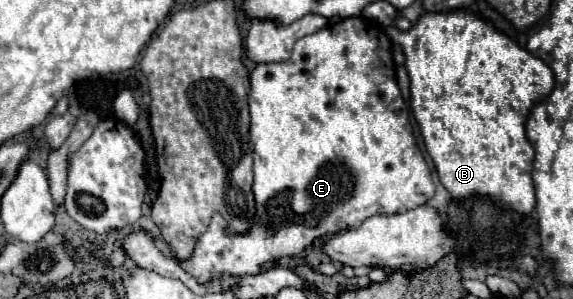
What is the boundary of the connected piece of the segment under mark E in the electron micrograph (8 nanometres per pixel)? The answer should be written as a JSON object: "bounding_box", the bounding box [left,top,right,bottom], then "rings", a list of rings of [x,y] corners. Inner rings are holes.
{"bounding_box":[180,17,434,281],"rings":[[[348,17],[334,25],[328,25],[312,35],[306,35],[304,39],[296,41],[292,57],[288,61],[280,63],[258,63],[256,69],[250,75],[252,87],[248,93],[248,107],[250,107],[250,139],[254,143],[254,197],[256,197],[256,221],[252,229],[246,235],[226,235],[224,233],[224,219],[220,215],[212,217],[212,223],[208,225],[206,233],[200,235],[198,247],[188,261],[180,261],[190,275],[194,275],[200,281],[212,279],[220,273],[234,273],[234,275],[256,275],[260,273],[260,265],[266,261],[292,257],[300,253],[306,245],[310,245],[314,239],[324,235],[334,235],[342,229],[356,229],[360,223],[372,215],[396,215],[406,213],[410,209],[416,209],[418,205],[424,205],[430,197],[434,197],[434,181],[430,175],[430,169],[416,145],[412,125],[410,125],[410,109],[404,103],[398,83],[396,83],[396,71],[394,71],[394,55],[390,47],[390,39],[384,33],[384,27],[372,19],[366,17]]]}

